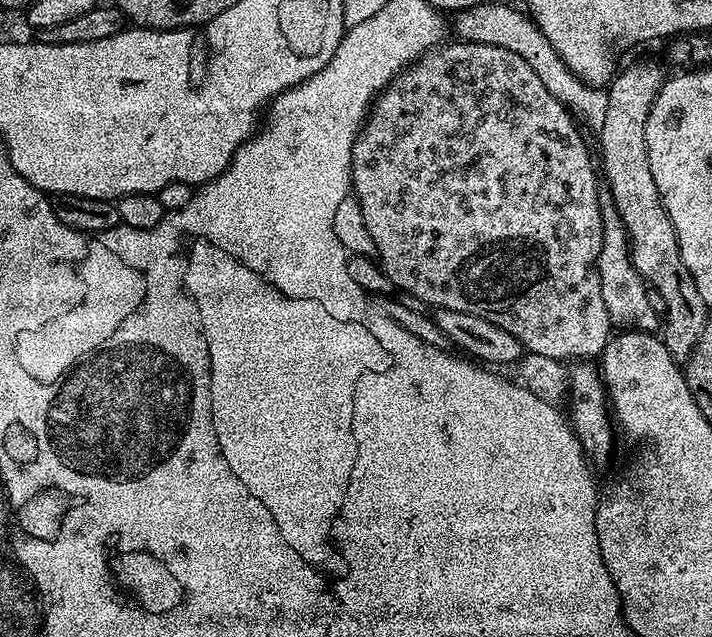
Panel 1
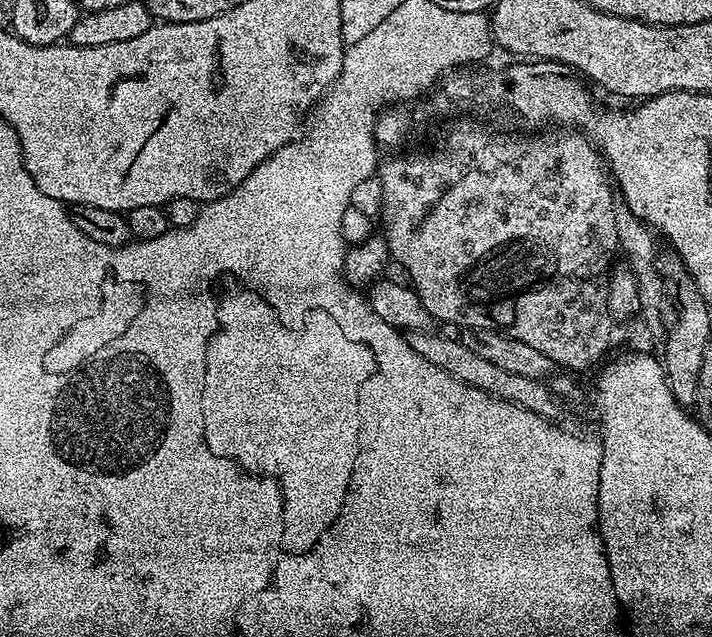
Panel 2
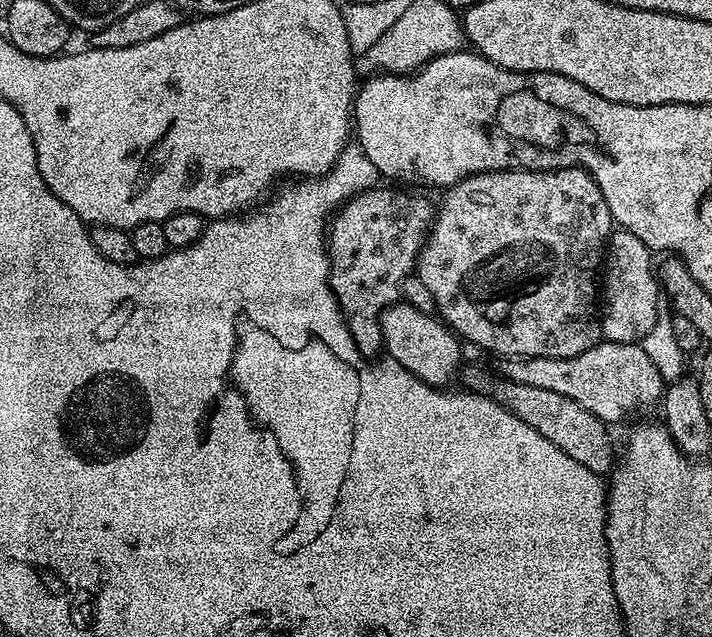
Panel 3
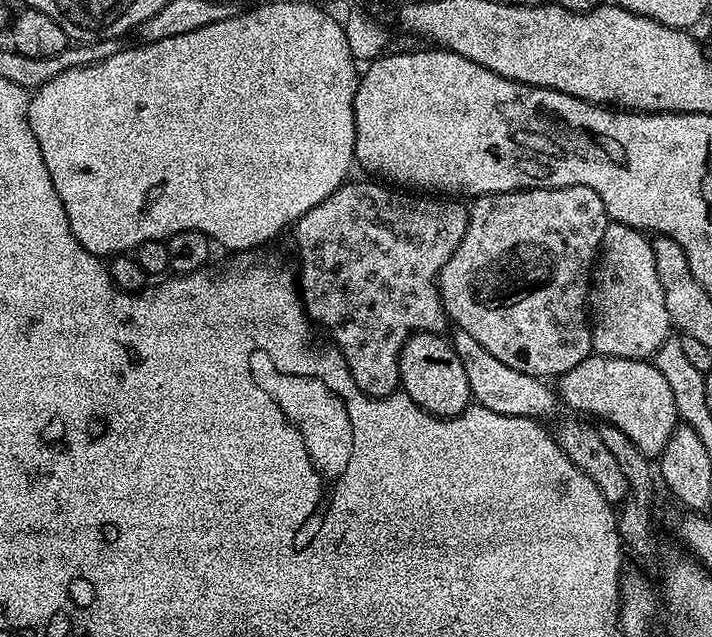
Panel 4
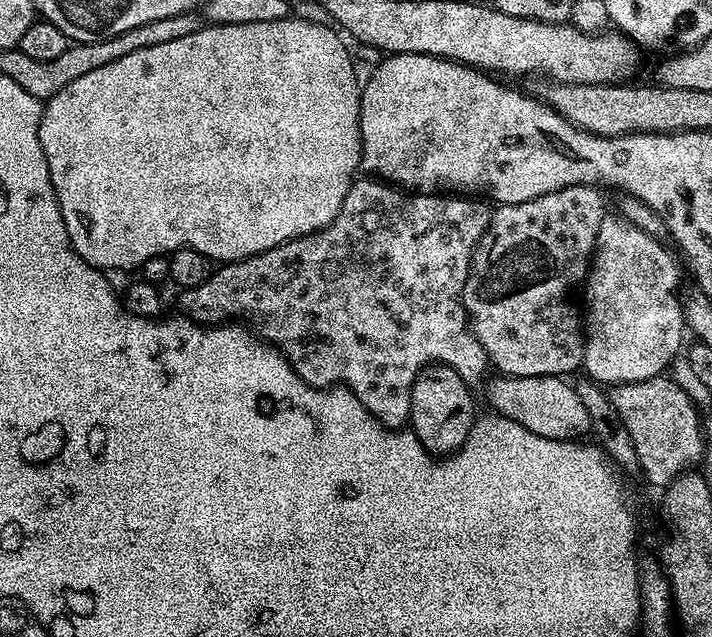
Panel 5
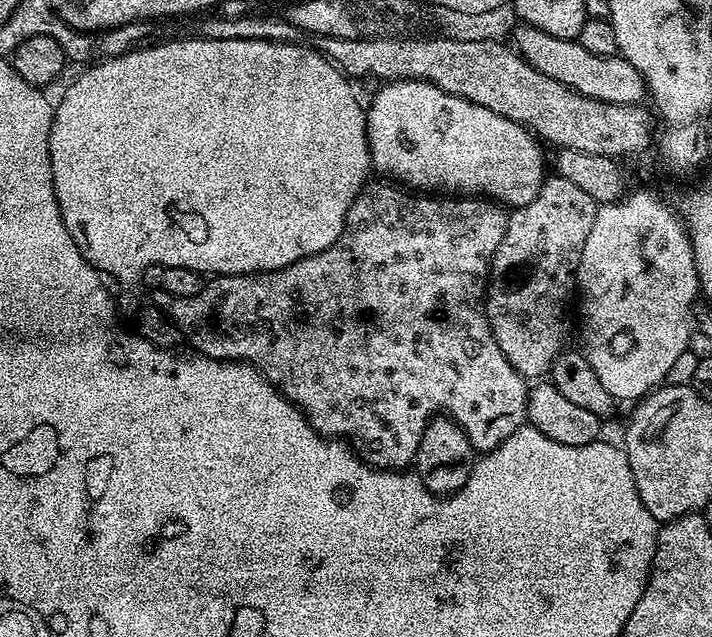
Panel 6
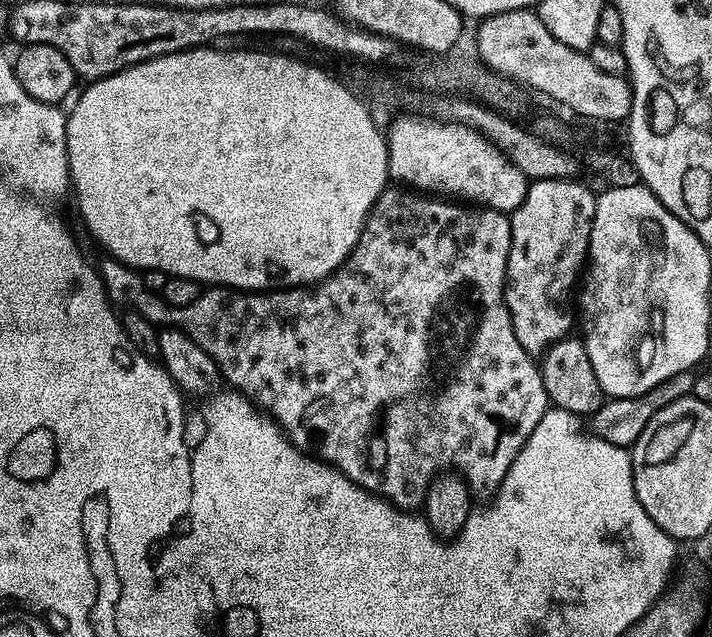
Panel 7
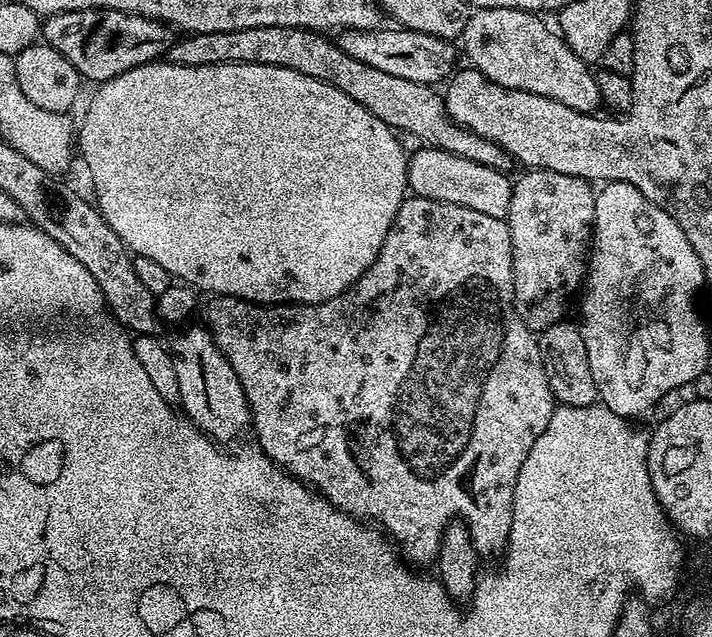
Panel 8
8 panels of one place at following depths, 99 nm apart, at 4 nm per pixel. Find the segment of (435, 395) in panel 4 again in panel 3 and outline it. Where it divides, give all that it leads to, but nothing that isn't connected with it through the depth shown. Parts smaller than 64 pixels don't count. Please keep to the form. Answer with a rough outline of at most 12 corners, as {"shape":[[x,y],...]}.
{"shape":[[397,302],[380,316],[387,355],[447,387],[459,337],[431,313]]}

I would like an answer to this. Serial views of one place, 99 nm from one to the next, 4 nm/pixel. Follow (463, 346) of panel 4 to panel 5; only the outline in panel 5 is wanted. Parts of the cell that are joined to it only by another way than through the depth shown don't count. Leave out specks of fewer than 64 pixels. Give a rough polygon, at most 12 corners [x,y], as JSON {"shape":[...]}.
{"shape":[[558,376],[495,377],[497,415],[547,440],[591,431],[575,387]]}

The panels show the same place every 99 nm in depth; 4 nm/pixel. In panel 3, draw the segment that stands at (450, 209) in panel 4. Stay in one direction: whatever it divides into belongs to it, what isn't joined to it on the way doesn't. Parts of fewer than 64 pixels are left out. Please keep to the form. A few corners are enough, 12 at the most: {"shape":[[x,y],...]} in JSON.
{"shape":[[359,192],[326,229],[328,284],[356,348],[381,351],[434,204]]}

